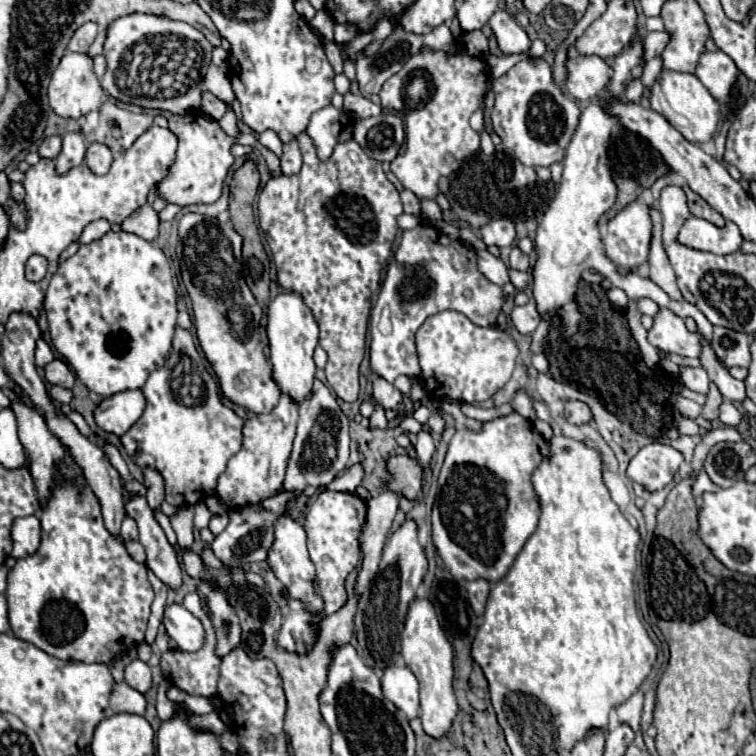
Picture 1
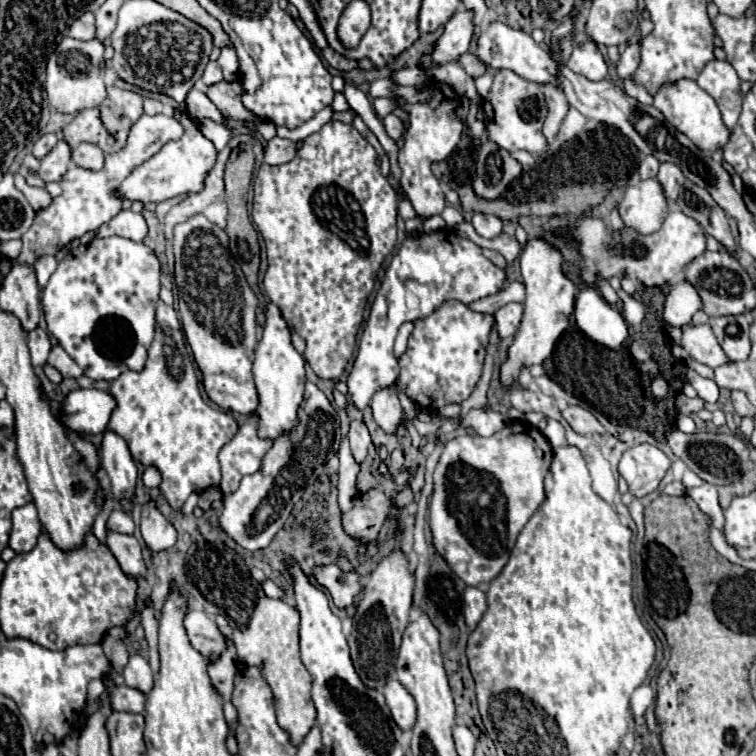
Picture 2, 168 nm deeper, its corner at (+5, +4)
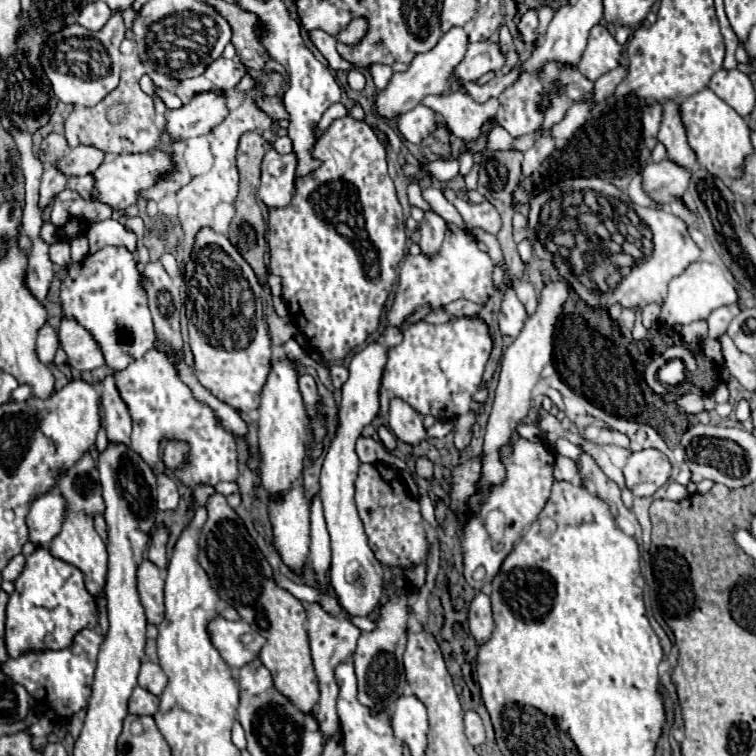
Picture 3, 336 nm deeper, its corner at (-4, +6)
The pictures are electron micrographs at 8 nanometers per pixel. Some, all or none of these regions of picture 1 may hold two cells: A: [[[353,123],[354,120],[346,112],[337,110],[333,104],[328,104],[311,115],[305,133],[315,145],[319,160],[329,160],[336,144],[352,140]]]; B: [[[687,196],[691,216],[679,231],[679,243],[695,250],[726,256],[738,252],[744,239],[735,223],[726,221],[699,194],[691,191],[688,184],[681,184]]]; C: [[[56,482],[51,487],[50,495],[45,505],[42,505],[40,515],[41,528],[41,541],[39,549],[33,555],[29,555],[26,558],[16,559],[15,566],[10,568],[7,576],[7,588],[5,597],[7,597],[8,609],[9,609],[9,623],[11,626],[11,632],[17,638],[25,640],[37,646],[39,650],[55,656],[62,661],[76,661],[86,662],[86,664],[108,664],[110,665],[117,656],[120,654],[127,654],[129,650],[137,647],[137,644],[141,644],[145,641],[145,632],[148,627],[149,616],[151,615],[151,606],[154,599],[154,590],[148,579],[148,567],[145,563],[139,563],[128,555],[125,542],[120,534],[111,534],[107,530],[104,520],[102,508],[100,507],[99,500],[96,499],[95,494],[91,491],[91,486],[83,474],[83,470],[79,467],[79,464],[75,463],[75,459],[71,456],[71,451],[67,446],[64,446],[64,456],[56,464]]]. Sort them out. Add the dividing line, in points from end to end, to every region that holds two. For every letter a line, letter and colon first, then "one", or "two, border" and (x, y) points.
A: one
B: two, border (691, 215), (703, 217), (720, 226), (726, 222)
C: one

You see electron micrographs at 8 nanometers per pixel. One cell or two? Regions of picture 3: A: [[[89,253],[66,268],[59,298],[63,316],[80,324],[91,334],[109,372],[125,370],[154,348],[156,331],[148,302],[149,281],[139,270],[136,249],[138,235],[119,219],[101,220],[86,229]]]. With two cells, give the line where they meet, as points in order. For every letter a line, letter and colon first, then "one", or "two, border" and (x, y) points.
A: two, border (134, 252), (124, 245), (105, 245), (88, 254)

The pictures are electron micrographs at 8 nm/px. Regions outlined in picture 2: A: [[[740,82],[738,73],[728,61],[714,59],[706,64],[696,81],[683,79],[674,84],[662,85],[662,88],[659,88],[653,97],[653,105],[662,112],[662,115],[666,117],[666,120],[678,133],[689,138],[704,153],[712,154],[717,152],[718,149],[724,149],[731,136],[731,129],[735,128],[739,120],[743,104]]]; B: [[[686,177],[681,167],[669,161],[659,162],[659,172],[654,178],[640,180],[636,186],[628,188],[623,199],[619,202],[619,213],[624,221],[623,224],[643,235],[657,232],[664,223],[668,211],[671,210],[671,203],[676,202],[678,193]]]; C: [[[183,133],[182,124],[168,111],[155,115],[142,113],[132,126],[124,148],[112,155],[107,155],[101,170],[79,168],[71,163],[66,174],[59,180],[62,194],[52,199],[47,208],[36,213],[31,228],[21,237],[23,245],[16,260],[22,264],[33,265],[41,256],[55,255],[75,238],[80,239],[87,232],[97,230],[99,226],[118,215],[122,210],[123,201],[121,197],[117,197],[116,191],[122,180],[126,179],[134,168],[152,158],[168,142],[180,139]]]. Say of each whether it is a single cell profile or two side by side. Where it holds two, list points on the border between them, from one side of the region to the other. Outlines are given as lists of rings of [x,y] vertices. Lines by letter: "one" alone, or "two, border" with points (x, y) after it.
A: two, border (696, 81), (714, 100), (723, 123), (730, 129)
B: two, border (655, 177), (662, 190), (670, 203)
C: one

